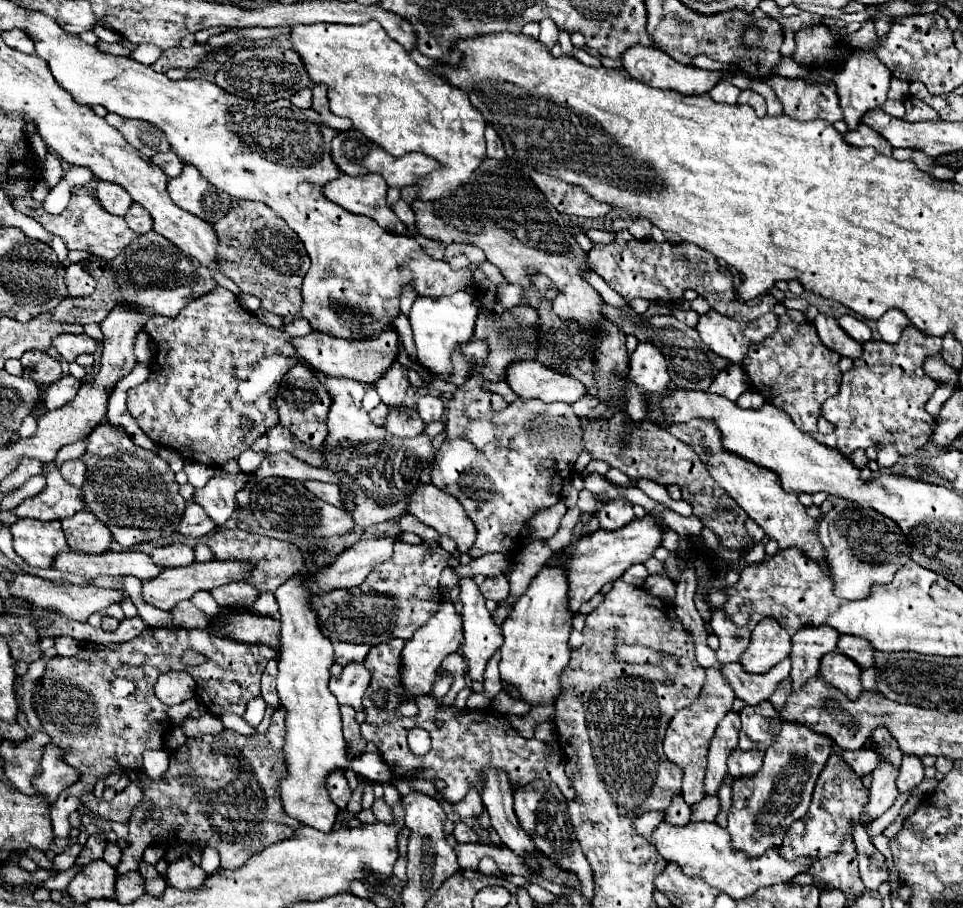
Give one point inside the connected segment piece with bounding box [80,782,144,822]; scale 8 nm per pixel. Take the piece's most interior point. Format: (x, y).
(119, 809)

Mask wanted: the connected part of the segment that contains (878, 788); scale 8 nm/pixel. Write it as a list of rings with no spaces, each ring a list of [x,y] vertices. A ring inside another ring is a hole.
[[[880,760],[878,770],[872,774],[872,786],[870,786],[870,800],[862,810],[862,824],[870,826],[876,818],[880,818],[896,800],[898,790],[896,790],[896,776],[898,770],[890,766],[888,762]]]

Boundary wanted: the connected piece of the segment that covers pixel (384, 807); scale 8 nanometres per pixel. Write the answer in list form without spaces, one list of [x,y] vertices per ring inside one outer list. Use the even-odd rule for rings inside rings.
[[[380,798],[380,800],[374,800],[372,812],[374,812],[374,816],[376,816],[380,822],[392,822],[392,810],[390,810],[390,806],[388,806],[382,798]]]

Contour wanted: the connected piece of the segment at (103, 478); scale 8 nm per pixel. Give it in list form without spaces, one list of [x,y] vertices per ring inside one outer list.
[[[98,424],[88,436],[88,450],[82,456],[88,466],[84,480],[84,502],[112,532],[124,548],[148,542],[150,536],[166,524],[176,526],[184,514],[186,502],[178,494],[178,482],[168,462],[158,454],[138,448],[120,426]]]

